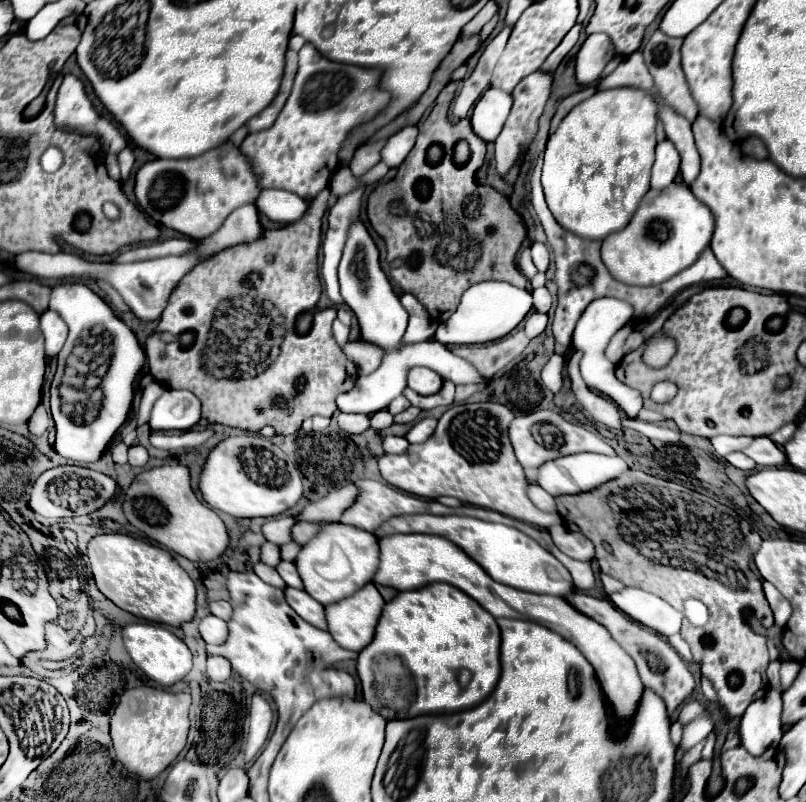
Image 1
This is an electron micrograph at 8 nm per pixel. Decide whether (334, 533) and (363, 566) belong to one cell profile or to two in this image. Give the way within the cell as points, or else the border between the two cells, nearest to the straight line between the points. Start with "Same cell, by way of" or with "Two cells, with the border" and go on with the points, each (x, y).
Same cell, by way of (350, 550)

